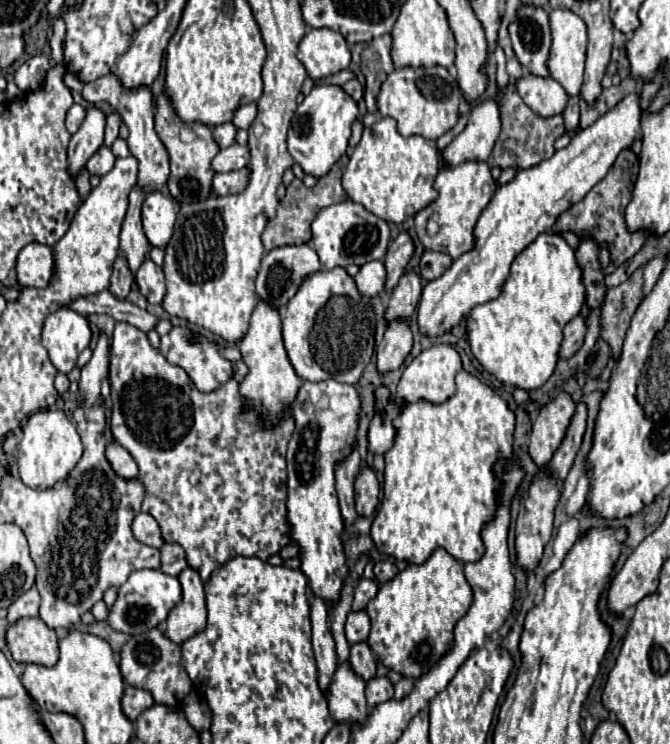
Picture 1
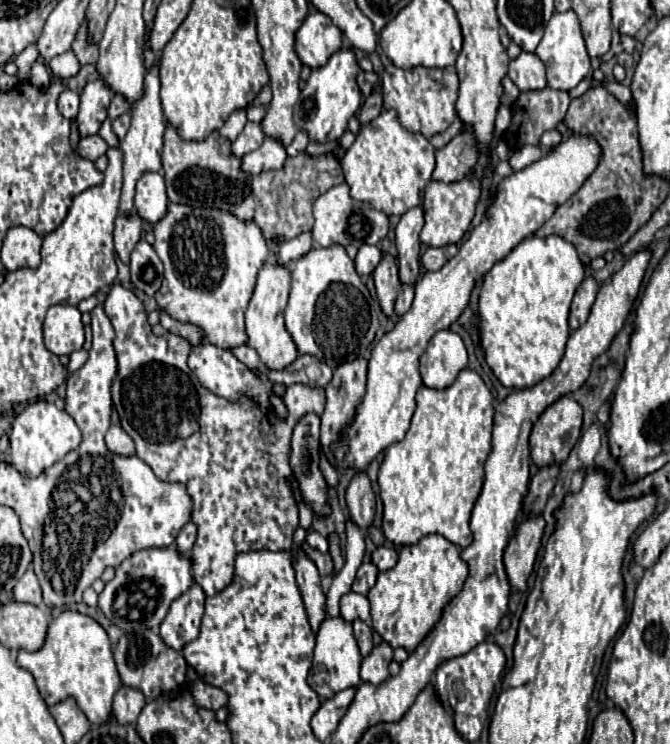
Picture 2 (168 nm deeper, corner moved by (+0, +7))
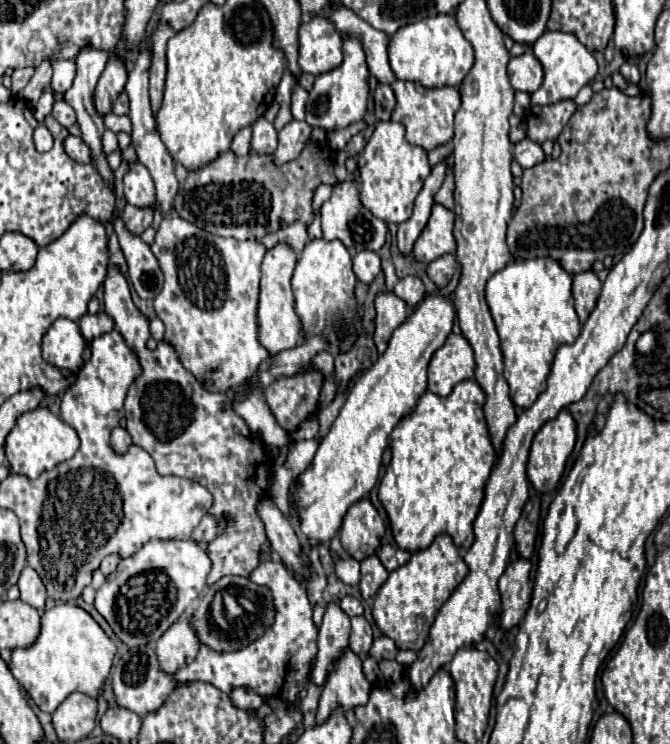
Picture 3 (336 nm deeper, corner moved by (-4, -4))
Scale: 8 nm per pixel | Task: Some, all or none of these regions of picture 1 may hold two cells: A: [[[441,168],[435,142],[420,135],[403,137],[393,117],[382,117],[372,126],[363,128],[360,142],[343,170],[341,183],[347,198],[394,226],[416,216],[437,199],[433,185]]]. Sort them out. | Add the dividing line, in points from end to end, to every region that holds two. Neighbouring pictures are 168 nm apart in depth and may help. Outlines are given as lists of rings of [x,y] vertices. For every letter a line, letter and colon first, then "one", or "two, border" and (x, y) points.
A: one

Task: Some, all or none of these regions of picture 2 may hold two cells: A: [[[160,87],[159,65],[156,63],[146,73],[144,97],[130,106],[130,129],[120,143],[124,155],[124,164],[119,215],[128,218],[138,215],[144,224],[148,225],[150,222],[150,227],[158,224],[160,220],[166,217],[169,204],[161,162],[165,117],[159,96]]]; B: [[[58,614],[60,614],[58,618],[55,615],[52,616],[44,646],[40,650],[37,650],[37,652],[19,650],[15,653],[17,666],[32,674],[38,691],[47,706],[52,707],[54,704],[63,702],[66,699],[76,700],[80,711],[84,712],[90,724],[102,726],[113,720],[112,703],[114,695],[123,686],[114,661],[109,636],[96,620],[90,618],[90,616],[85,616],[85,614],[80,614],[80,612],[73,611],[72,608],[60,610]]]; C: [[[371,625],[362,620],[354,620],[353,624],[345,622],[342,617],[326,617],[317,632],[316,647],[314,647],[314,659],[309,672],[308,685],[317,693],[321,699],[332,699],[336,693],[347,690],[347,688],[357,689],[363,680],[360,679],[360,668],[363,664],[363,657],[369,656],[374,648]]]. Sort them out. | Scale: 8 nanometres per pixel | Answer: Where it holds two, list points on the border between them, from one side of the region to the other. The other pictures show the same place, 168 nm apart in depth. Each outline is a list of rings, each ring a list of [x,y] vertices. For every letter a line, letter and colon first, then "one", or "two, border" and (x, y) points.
A: two, border (161, 172), (148, 171), (136, 182), (133, 207), (137, 214)
B: one
C: two, border (351, 624), (352, 635), (362, 657)

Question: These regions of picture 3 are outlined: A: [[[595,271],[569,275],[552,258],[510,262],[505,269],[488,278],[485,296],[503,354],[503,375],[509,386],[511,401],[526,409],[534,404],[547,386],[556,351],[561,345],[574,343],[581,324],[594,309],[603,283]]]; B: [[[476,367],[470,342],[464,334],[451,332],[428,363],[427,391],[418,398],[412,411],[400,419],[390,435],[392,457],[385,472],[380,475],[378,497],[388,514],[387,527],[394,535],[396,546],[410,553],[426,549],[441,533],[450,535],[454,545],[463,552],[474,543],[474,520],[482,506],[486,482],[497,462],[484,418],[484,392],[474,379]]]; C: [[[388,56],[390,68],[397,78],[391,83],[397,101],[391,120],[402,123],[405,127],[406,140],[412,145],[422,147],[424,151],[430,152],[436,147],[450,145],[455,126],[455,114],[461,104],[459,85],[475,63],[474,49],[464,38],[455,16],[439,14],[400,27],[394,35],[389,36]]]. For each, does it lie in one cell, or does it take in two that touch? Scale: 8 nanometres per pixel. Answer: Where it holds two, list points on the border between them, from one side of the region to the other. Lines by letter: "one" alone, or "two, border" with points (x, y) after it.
A: two, border (572, 276), (570, 287), (572, 304), (581, 323)
B: two, border (473, 379), (467, 378), (460, 381), (448, 394), (443, 396), (431, 390), (427, 391)
C: two, border (397, 80), (416, 82), (425, 88), (442, 86), (458, 88)

